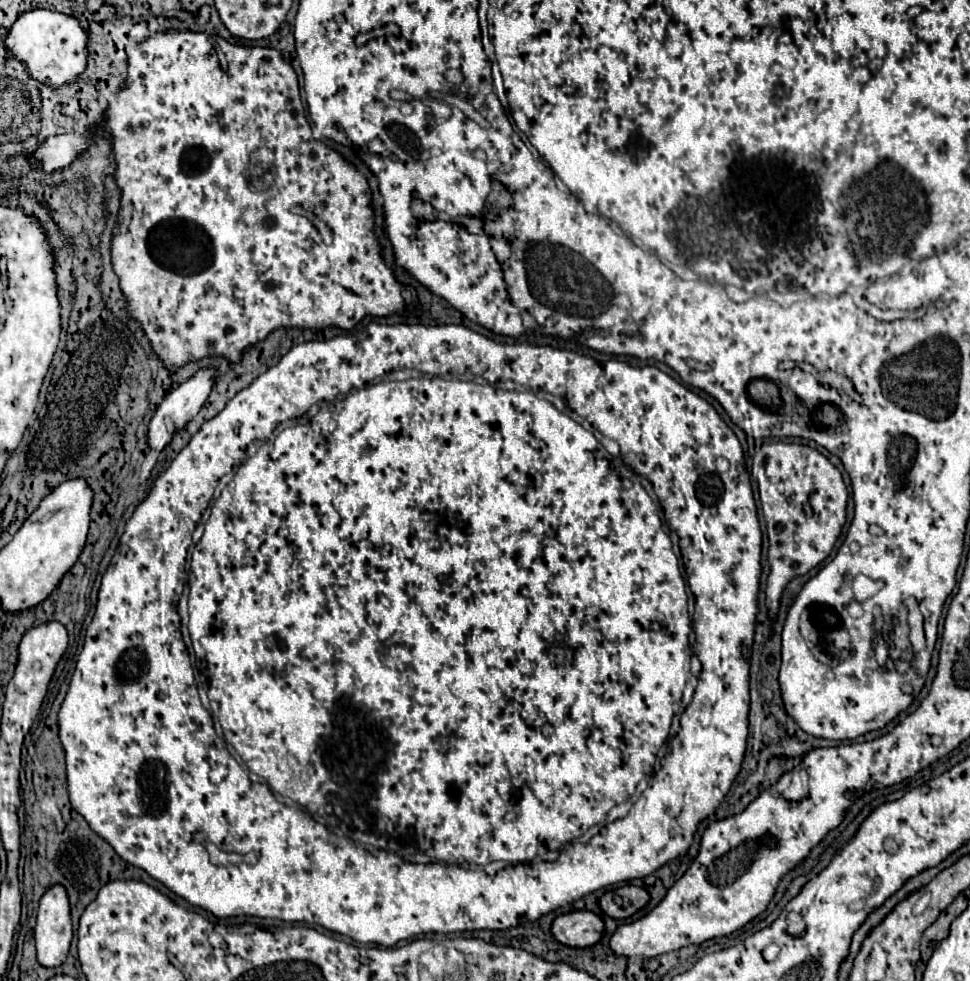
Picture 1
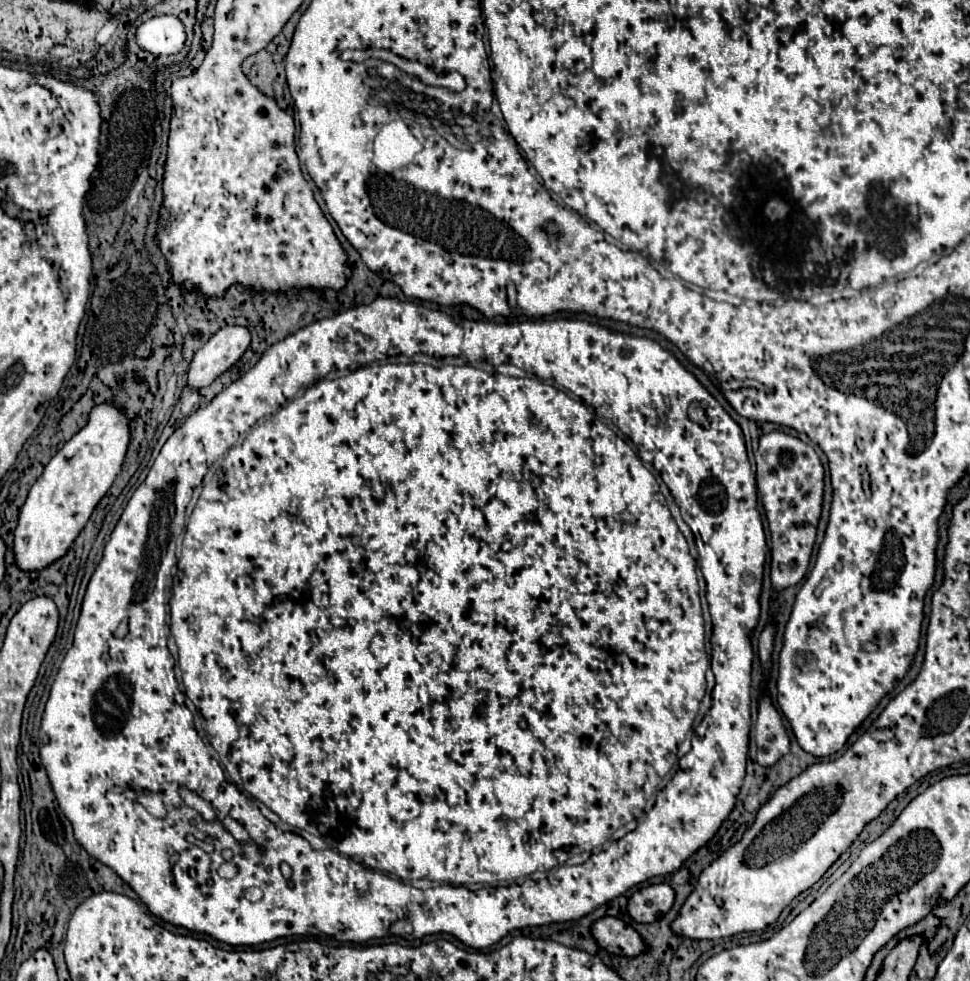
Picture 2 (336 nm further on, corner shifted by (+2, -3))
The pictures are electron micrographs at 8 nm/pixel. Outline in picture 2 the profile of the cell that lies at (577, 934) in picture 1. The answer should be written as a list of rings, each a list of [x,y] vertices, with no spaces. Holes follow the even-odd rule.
[[[603,917],[597,923],[593,923],[591,933],[603,949],[607,949],[609,953],[615,953],[615,955],[633,957],[633,955],[641,955],[645,951],[645,943],[643,943],[641,935],[621,919]]]

